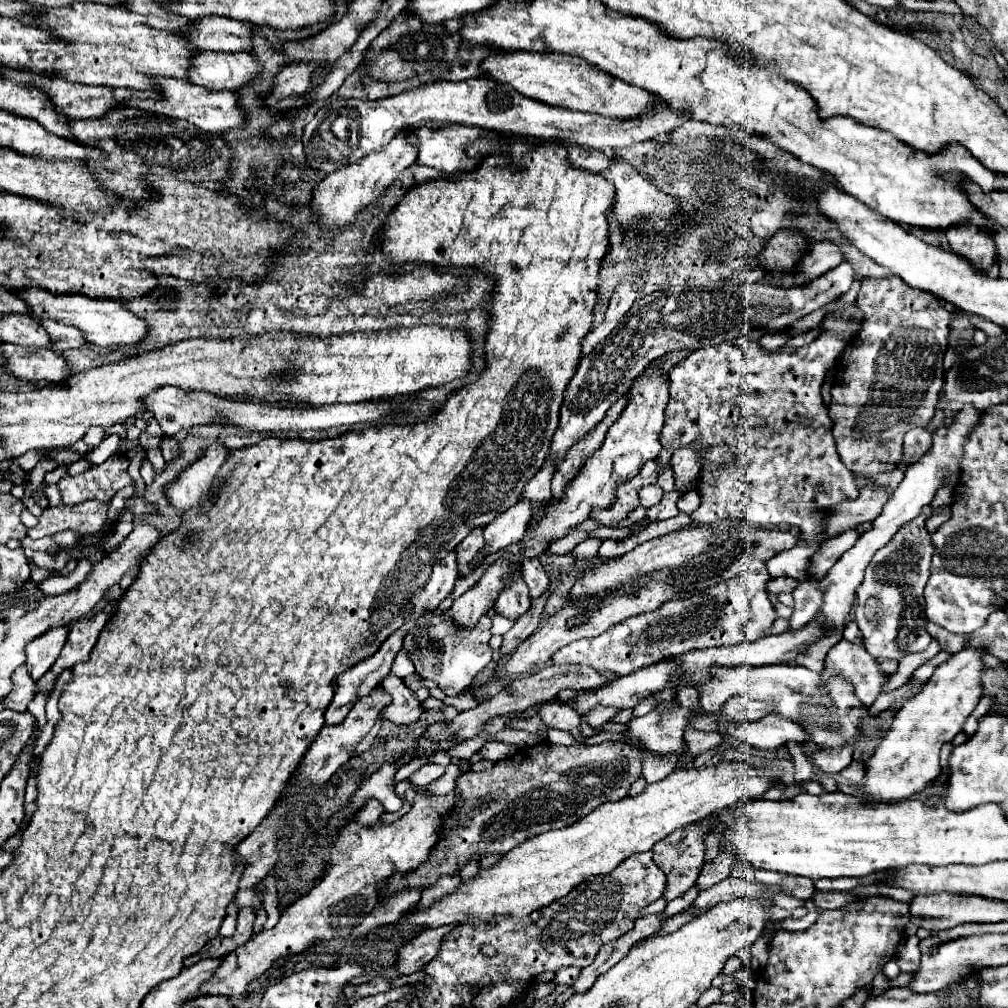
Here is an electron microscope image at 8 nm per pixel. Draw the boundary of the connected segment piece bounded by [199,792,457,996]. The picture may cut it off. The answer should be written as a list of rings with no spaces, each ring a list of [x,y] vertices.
[[[455,792],[447,796],[423,794],[415,796],[411,810],[395,824],[379,822],[371,828],[359,826],[357,822],[347,824],[347,828],[339,832],[335,844],[331,846],[329,870],[323,874],[319,884],[315,884],[309,896],[303,896],[295,904],[287,906],[275,928],[263,930],[247,944],[227,954],[215,976],[207,984],[203,984],[199,994],[239,996],[245,992],[247,982],[261,976],[273,960],[303,952],[321,940],[349,936],[353,928],[361,924],[365,914],[369,914],[377,906],[377,884],[381,884],[393,872],[415,870],[421,862],[427,860],[427,854],[437,840],[439,820],[443,812],[453,806],[453,802],[457,802]]]

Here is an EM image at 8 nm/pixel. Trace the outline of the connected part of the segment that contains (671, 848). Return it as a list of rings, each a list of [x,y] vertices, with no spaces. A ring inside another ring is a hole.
[[[707,818],[703,820],[697,820],[693,824],[687,824],[683,828],[677,828],[675,832],[671,832],[669,836],[665,836],[663,840],[659,840],[655,846],[653,846],[653,860],[655,864],[665,872],[667,876],[667,892],[663,894],[663,898],[667,900],[673,900],[677,896],[683,896],[697,880],[697,874],[699,874],[699,868],[703,866],[703,860],[705,860],[705,838],[707,838]]]

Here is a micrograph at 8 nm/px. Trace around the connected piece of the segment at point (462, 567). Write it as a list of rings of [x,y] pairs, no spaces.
[[[473,528],[473,532],[455,548],[457,552],[457,568],[459,576],[469,576],[473,572],[471,562],[479,558],[479,554],[485,548],[485,538],[483,538],[483,528]]]

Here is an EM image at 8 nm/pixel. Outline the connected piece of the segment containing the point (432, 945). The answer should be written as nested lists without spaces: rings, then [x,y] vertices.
[[[447,924],[447,926],[439,926],[439,928],[425,928],[415,938],[411,938],[399,950],[401,974],[413,974],[421,966],[425,966],[429,960],[433,960],[439,952],[443,936],[449,934],[453,928],[455,928],[455,924]]]

